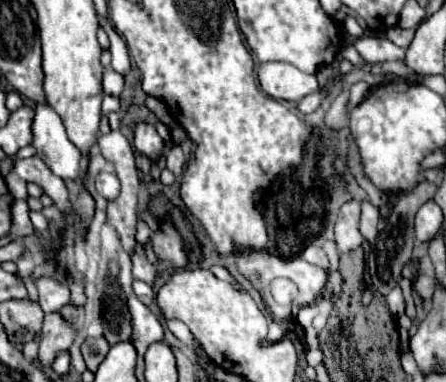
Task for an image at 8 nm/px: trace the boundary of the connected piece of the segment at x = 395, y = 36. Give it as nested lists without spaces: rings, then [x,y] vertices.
[[[394,26],[394,28],[388,28],[388,30],[386,30],[386,38],[392,40],[394,44],[400,44],[402,48],[408,48],[408,46],[410,46],[412,34],[414,34],[412,28],[410,28],[410,30],[402,30],[402,28]]]

